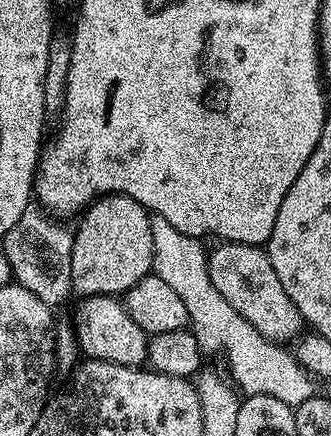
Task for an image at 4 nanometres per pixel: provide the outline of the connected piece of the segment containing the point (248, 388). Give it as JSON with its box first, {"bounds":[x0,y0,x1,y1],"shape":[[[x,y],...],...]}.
{"bounds":[151,216,315,406],"shape":[[[151,216],[152,251],[154,252],[153,276],[164,279],[188,310],[190,332],[196,335],[196,343],[203,354],[223,353],[230,368],[228,377],[246,397],[272,395],[290,406],[304,403],[304,399],[315,396],[315,378],[294,358],[293,352],[281,344],[268,340],[252,323],[248,323],[216,291],[208,275],[208,249],[199,238],[184,235],[168,223],[168,219]]]}

